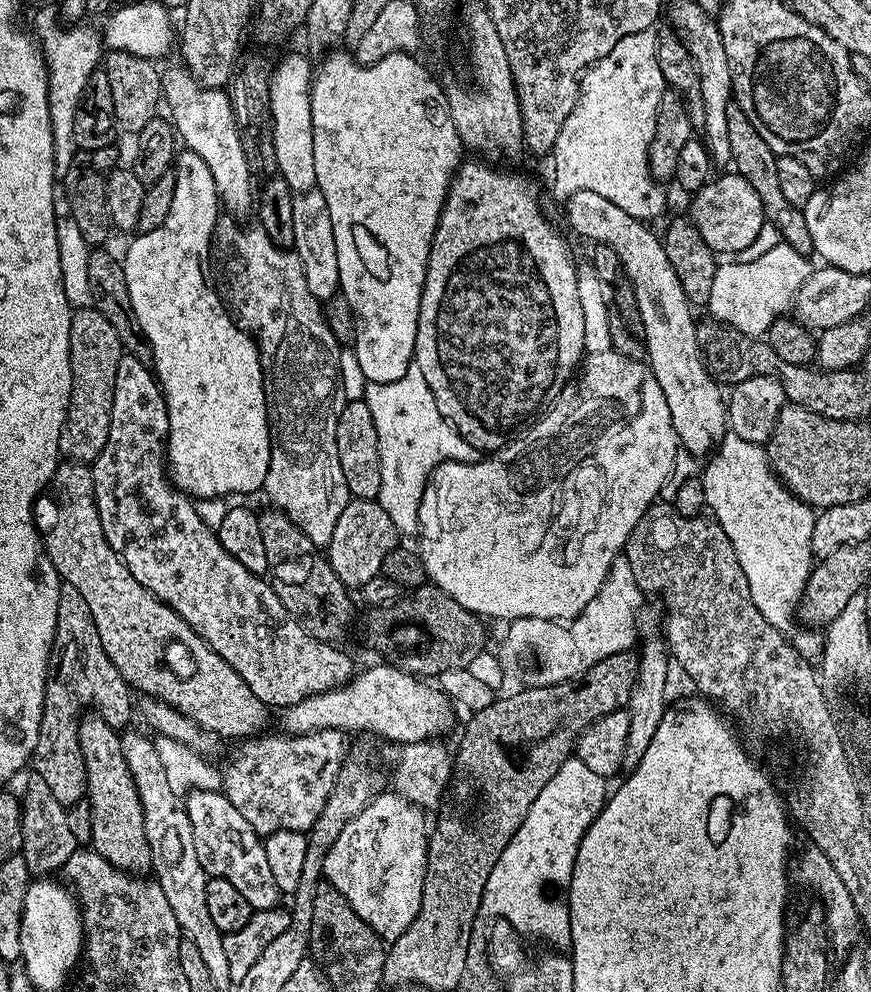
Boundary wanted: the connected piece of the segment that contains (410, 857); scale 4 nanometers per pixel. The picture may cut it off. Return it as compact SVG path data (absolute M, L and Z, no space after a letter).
M377 795L349 821L326 854L323 879L376 931L381 941L393 942L414 922L422 906L422 886L430 853L425 813L406 798Z

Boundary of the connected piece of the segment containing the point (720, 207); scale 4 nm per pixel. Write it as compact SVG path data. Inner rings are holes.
M717 175L691 197L690 219L702 234L706 246L710 246L717 254L723 254L723 252L740 254L746 250L755 240L758 240L759 232L766 221L764 207L754 186L750 186L745 176L731 175Z

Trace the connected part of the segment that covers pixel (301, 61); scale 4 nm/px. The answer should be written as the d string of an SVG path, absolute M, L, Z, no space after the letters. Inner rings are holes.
M288 56L279 61L279 64L273 74L271 74L268 81L268 109L272 111L272 133L274 134L274 154L276 156L288 156L288 164L276 164L276 166L282 166L282 171L278 175L291 186L293 193L299 194L306 191L310 191L316 188L316 175L314 174L314 146L312 145L312 98L310 95L310 89L312 87L312 81L314 79L314 68L308 65L308 60L304 56ZM288 108L304 108L304 116L296 116L296 140L280 140L280 116L288 116Z

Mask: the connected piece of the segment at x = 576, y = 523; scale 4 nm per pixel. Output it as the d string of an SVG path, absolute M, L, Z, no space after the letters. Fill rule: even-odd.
M607 351L596 352L583 361L574 383L561 392L558 407L552 410L557 412L549 411L541 415L522 438L513 440L500 451L485 455L471 464L442 464L431 477L431 487L436 487L434 505L442 511L434 520L435 526L440 527L440 536L434 537L424 549L419 549L418 555L424 563L425 577L441 592L454 598L454 602L458 602L458 606L464 607L466 611L475 612L481 618L497 616L502 622L531 616L557 622L571 621L598 594L614 558L625 551L634 526L638 526L649 508L657 503L659 496L656 495L663 490L664 483L676 464L676 452L678 453L670 406L666 394L662 392L662 386L658 384L658 378L644 360L631 360L621 352Z

